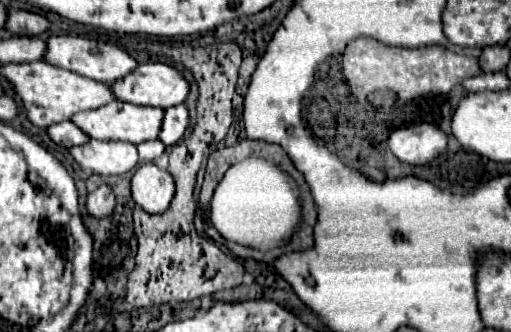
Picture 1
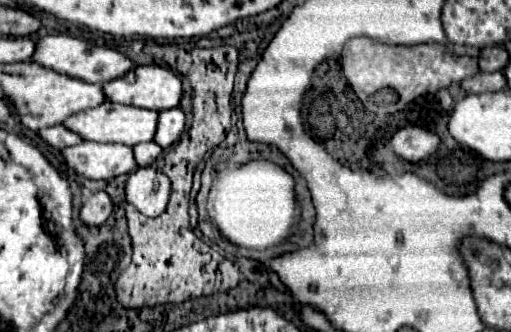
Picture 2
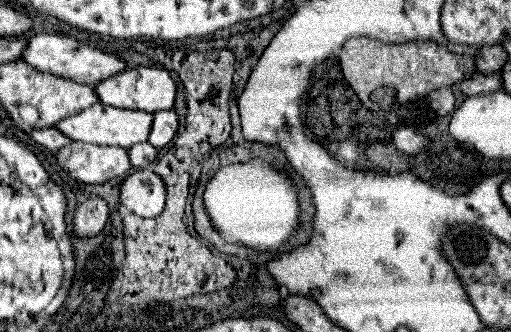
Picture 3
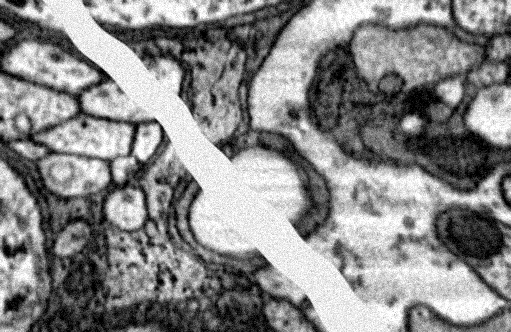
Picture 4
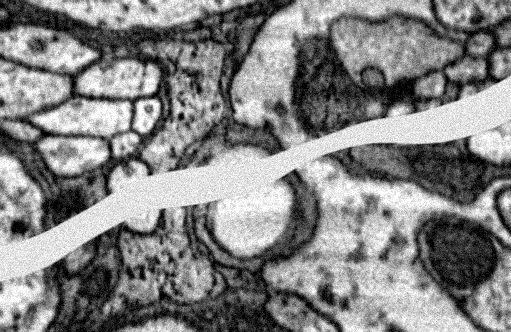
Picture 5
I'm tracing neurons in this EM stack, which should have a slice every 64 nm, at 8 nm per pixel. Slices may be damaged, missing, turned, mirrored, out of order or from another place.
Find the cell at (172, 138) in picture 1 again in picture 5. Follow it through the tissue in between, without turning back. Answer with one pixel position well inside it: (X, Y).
(146, 112)

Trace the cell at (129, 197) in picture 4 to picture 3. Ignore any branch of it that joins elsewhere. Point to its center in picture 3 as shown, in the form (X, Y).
(143, 193)

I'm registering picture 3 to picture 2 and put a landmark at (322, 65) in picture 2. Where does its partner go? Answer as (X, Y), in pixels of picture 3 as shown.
(322, 65)

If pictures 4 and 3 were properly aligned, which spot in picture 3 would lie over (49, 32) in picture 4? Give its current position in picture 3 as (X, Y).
(58, 24)

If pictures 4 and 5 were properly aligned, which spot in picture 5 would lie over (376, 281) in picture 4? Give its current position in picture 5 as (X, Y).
(361, 303)

